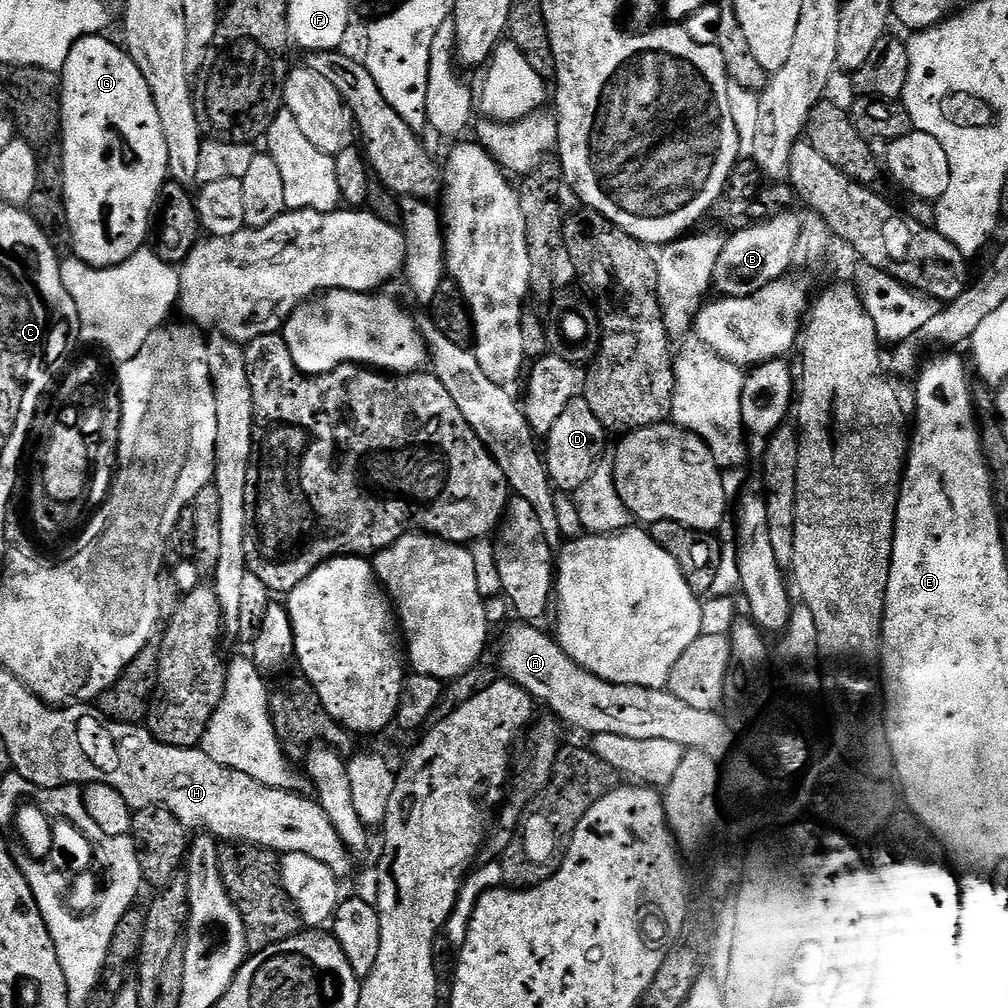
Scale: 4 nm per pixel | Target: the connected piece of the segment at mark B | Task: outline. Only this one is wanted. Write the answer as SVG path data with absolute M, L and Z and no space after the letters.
M789 210L763 222L755 222L725 239L718 264L714 266L714 288L721 297L749 296L770 282L787 277L793 267L794 248L798 244L801 217Z

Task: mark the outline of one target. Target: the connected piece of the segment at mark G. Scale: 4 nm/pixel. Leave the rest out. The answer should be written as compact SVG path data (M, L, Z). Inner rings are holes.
M104 34L82 37L70 50L70 58L66 58L66 66L59 73L64 220L72 235L75 259L91 268L112 268L145 247L156 199L169 179L166 134L162 134L162 118L158 118L150 86L146 86L142 70L138 70L123 47L106 37Z

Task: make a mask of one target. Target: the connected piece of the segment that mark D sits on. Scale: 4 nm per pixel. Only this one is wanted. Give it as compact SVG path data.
M582 398L572 400L570 406L562 410L558 422L554 422L554 426L548 431L548 448L546 444L542 452L544 465L548 468L548 479L559 491L569 494L579 492L605 455L604 436L606 437L606 429L602 422L594 418L594 410L590 410L590 406Z

